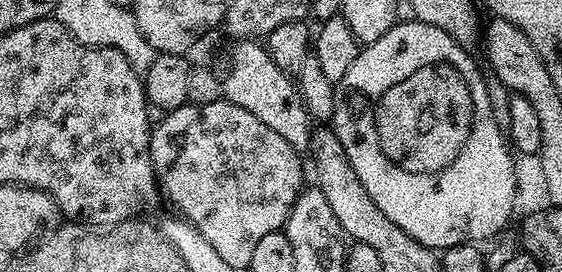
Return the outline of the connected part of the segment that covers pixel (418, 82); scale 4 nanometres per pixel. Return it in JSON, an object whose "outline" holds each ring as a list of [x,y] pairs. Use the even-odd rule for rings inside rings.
{"outline":[[[417,21],[409,22],[396,22],[379,40],[367,43],[359,50],[356,61],[352,61],[352,69],[348,69],[348,73],[344,73],[344,77],[335,86],[332,129],[340,145],[344,145],[344,153],[352,169],[356,169],[356,177],[360,177],[360,185],[364,185],[368,197],[376,201],[380,213],[384,213],[388,221],[396,221],[396,225],[400,225],[404,233],[420,241],[420,245],[431,249],[445,249],[461,243],[478,245],[483,242],[481,239],[490,239],[493,235],[500,234],[514,211],[514,194],[518,191],[518,179],[514,176],[515,156],[504,134],[503,124],[498,123],[494,116],[492,101],[486,88],[487,76],[482,76],[481,69],[474,64],[474,59],[470,56],[471,52],[443,29]]]}

